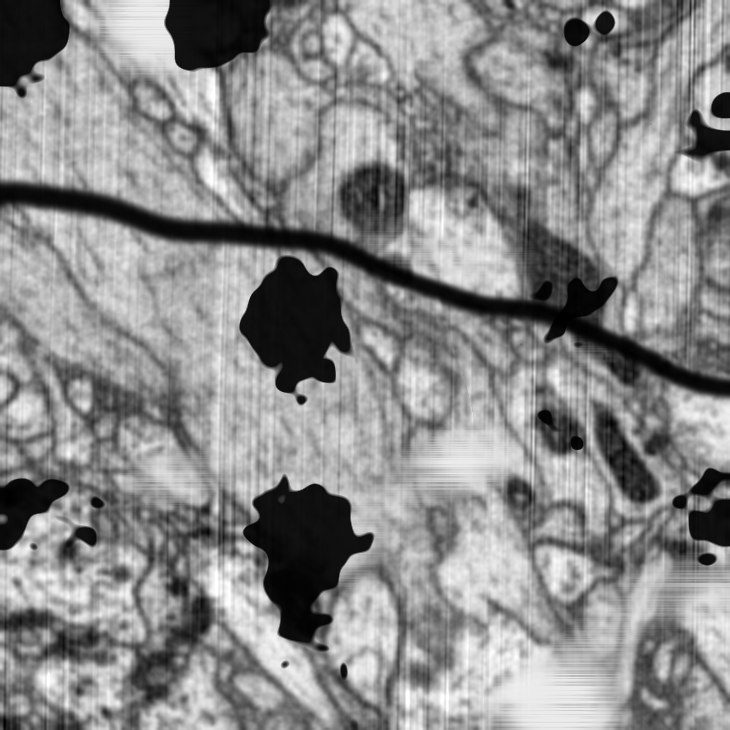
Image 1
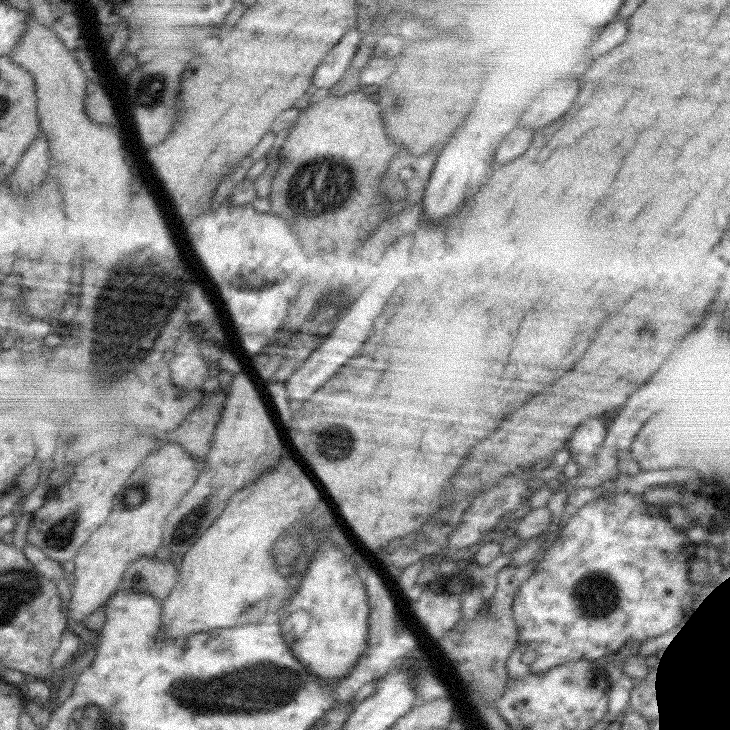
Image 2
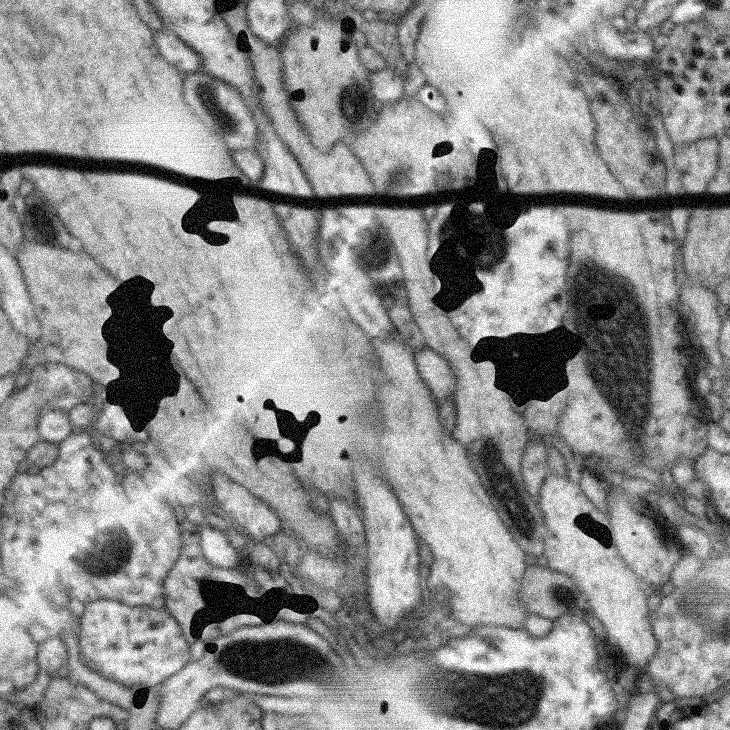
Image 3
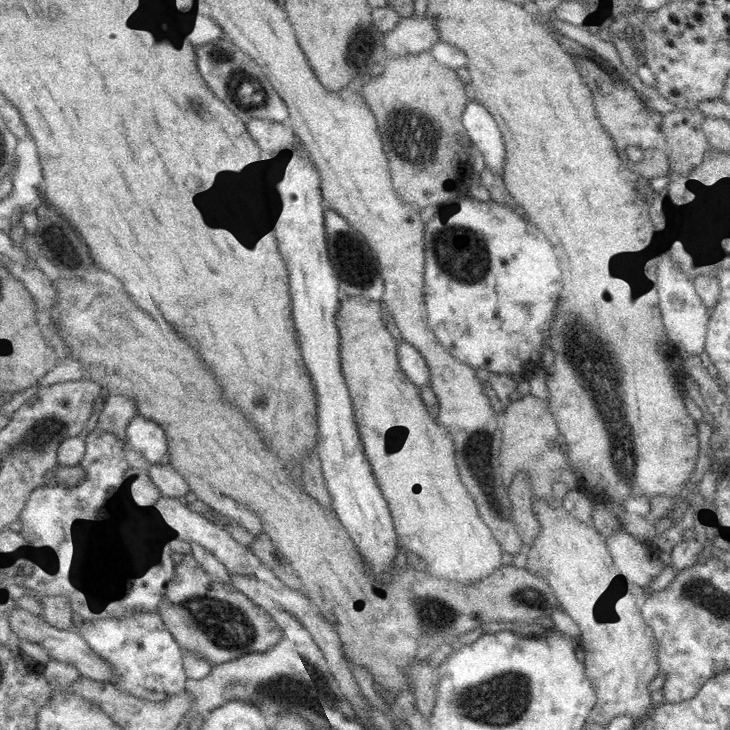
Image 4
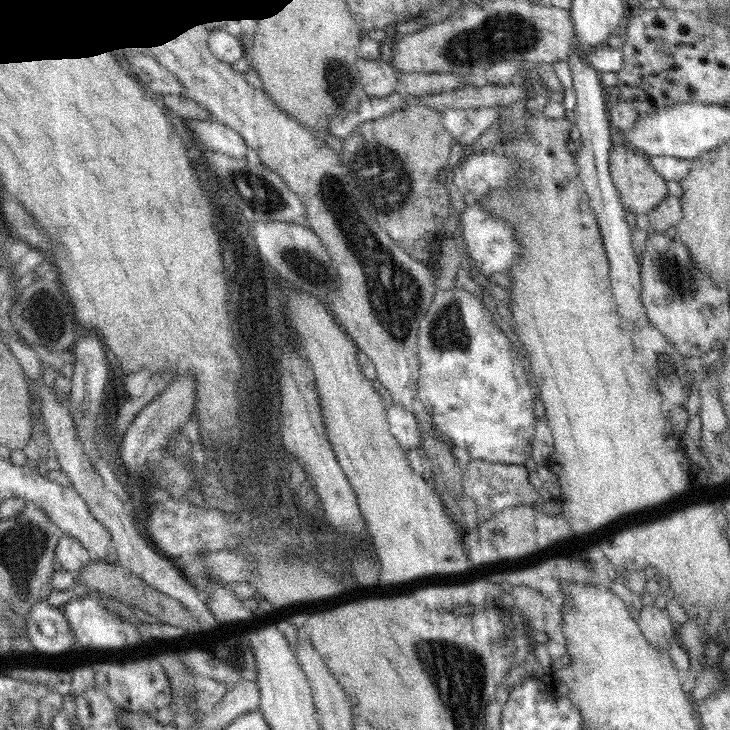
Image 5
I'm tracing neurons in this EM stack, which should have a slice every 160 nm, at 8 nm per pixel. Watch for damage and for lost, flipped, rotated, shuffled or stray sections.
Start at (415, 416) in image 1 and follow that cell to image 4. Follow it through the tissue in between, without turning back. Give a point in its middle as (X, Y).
(412, 363)

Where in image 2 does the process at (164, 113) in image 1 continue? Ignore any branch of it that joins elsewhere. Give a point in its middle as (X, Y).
(547, 107)

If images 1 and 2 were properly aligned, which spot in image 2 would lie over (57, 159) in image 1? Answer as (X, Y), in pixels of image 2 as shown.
(647, 154)

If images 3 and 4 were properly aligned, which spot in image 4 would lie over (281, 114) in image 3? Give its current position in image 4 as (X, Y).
(283, 78)

